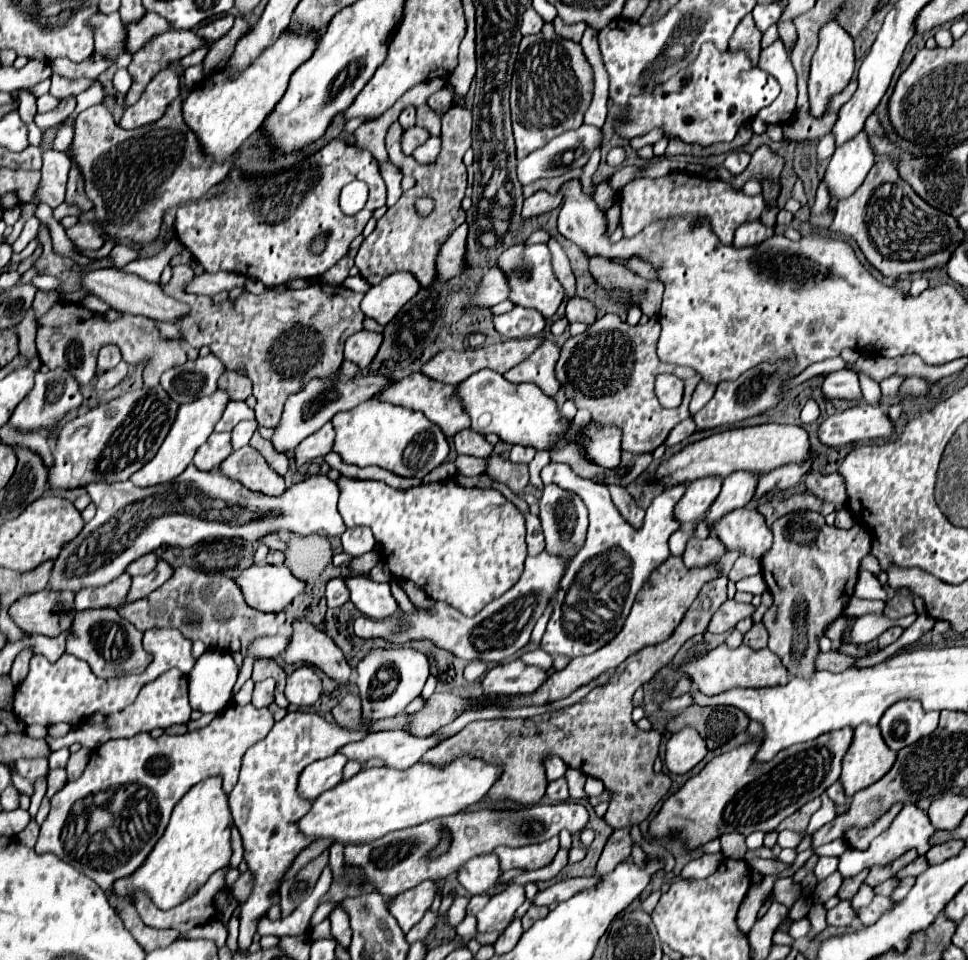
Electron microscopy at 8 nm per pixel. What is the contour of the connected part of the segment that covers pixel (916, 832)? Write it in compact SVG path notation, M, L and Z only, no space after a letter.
M908 803L904 805L904 809L898 813L896 821L892 821L892 825L880 833L872 843L870 843L870 849L866 849L866 853L854 853L852 849L846 849L842 855L840 855L840 863L838 863L838 871L842 873L842 877L854 877L858 875L860 871L868 869L868 867L874 867L874 865L888 865L892 861L896 861L900 855L904 855L906 851L910 849L916 849L920 857L926 855L926 851L930 849L930 837L934 835L936 827L930 823L930 817L926 815L926 811L918 809L916 805Z

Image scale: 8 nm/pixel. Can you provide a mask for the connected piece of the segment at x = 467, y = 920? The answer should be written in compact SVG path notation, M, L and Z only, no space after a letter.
M466 915L462 919L462 925L456 927L456 935L460 935L460 937L464 937L464 935L476 935L476 933L478 933L476 931L476 917L472 917L472 915Z

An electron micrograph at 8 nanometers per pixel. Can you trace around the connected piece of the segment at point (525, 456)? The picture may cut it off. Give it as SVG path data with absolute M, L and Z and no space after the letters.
M514 445L510 451L510 461L512 463L530 463L534 459L534 449L522 449L522 445Z

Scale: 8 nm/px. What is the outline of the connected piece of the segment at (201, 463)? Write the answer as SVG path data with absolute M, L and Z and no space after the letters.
M212 433L194 455L194 465L202 471L210 471L218 467L230 453L232 453L230 433Z

